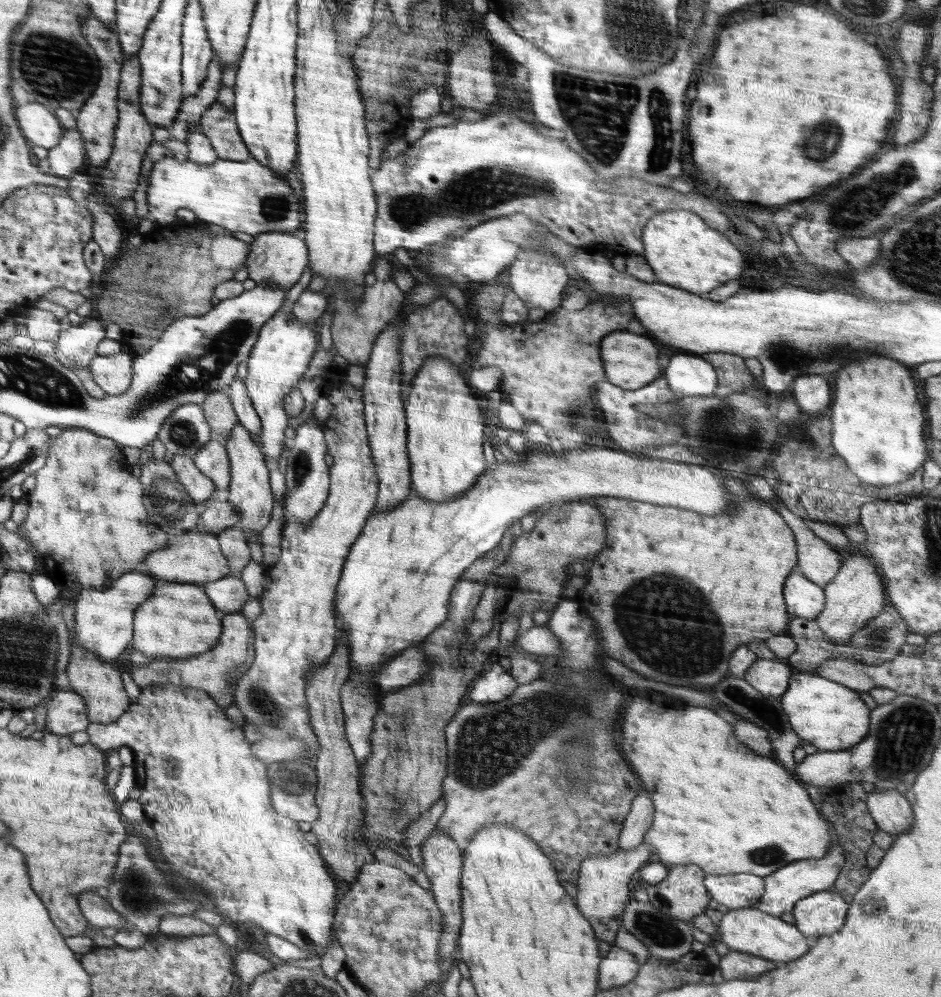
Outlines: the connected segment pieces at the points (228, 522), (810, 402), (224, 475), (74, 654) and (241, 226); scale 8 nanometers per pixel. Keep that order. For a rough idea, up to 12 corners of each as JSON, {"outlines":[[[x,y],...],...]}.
{"outlines":[[[209,499],[202,532],[219,533],[241,522],[237,508]],[[818,374],[798,376],[794,400],[814,414],[833,402],[830,384]],[[212,438],[196,456],[216,488],[232,482],[228,450]],[[72,646],[67,675],[90,720],[115,723],[130,706],[113,661]],[[166,156],[144,216],[198,219],[257,236],[295,232],[302,198],[251,157]]]}

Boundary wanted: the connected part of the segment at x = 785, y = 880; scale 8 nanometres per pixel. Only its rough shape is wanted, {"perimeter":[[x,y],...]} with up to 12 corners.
{"perimeter":[[835,837],[820,860],[798,860],[764,877],[754,909],[780,917],[830,890],[844,865]]}

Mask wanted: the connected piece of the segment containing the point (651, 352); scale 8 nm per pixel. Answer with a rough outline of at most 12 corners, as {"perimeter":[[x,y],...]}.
{"perimeter":[[648,338],[602,340],[606,380],[638,390],[662,376]]}

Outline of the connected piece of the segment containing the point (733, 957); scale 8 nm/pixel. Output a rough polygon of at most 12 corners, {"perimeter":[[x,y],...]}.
{"perimeter":[[731,949],[721,960],[724,981],[754,978],[776,961]]}

